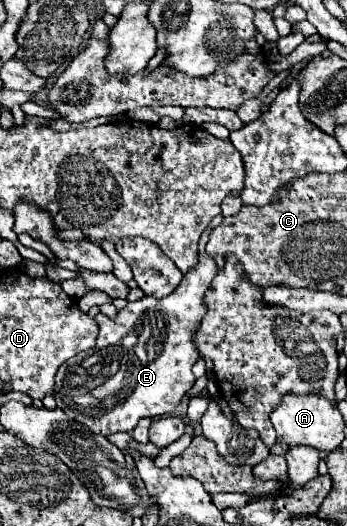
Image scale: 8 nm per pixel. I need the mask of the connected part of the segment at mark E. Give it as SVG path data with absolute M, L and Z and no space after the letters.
M201 253L199 263L189 273L183 275L183 281L171 295L163 299L143 297L135 303L127 303L117 313L115 319L109 319L103 313L99 313L95 317L99 325L97 345L65 361L55 375L53 397L57 401L57 407L67 417L73 417L77 423L89 427L93 433L103 437L109 437L121 431L131 431L137 425L137 421L143 417L157 419L163 415L171 415L179 405L181 397L195 383L191 367L197 361L199 351L191 341L191 333L197 329L197 323L205 315L203 295L205 295L205 289L211 285L215 273L217 273L217 263L207 253Z

